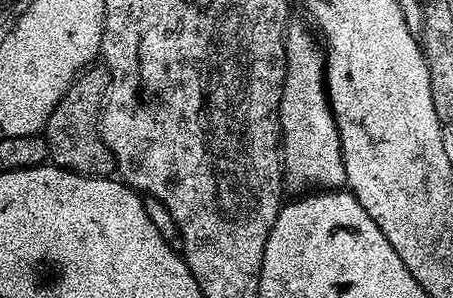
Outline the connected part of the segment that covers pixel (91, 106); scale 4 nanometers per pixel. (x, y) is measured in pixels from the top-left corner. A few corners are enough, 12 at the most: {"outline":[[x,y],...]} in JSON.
{"outline":[[85,66],[42,131],[51,165],[116,174],[100,135],[110,72]]}

